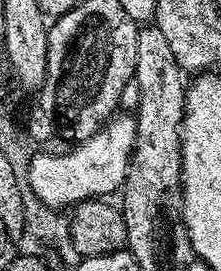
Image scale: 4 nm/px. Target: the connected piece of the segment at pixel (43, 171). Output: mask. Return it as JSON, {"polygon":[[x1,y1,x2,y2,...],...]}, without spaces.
{"polygon":[[114,116,101,126,101,130,91,139,74,144,70,153,57,153,52,157,44,151,38,152,29,167,27,181,35,196,47,208,56,211,68,210,81,201,93,198,108,198,122,188,125,176,129,174,129,157,133,153,133,145,137,142,136,116]]}

